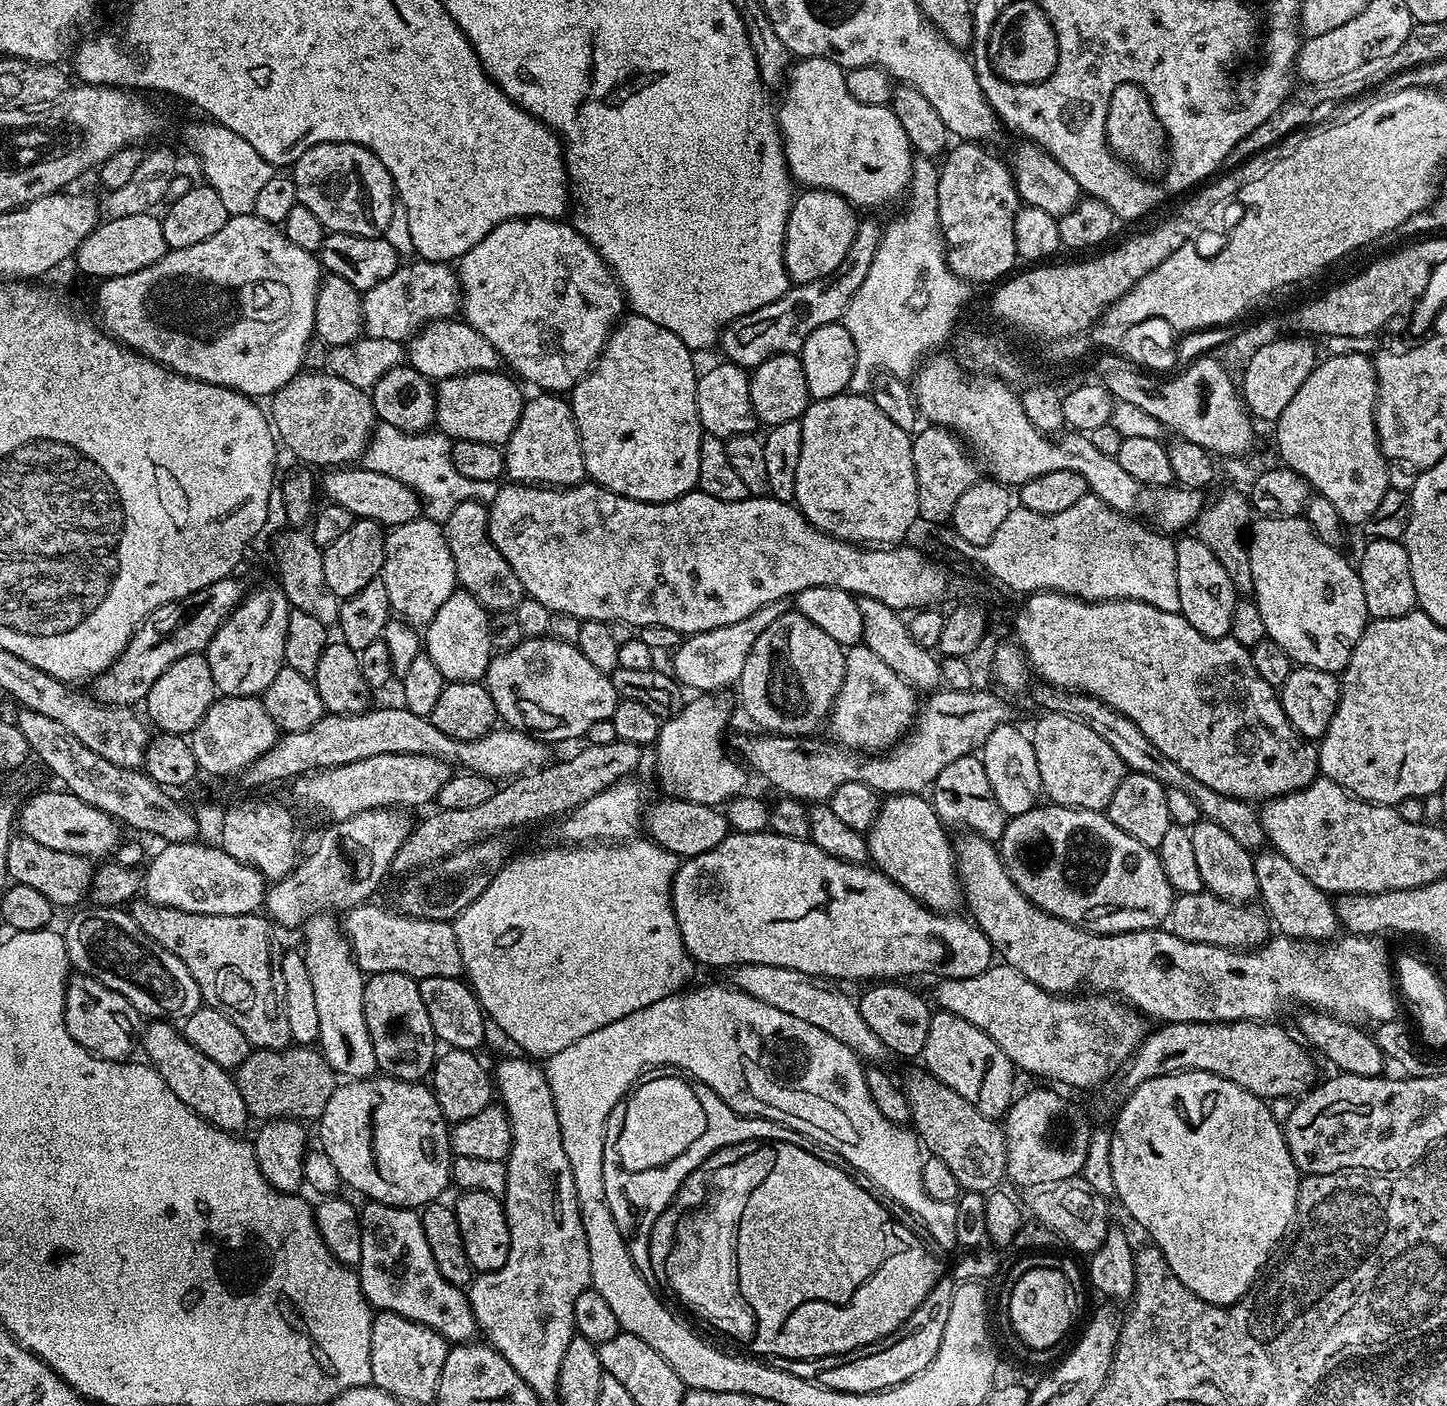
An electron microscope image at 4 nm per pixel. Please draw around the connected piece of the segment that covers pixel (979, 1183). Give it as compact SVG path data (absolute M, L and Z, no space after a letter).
M919 1071L910 1073L905 1080L902 1080L902 1087L912 1115L910 1124L921 1145L931 1155L942 1158L942 1162L946 1162L946 1166L950 1166L950 1171L954 1174L954 1178L958 1178L963 1191L987 1194L999 1189L1001 1187L1000 1179L1002 1181L1005 1179L1008 1170L1008 1147L1003 1127L988 1116L983 1116L973 1104L966 1102L966 1098L962 1098L962 1094L950 1090L950 1086L946 1086L931 1072Z

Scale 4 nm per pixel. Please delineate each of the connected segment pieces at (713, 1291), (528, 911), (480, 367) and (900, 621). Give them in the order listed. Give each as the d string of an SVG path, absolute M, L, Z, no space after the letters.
M747 1140L741 1144L734 1146L726 1146L722 1150L713 1152L707 1156L699 1166L689 1174L680 1184L680 1189L676 1191L676 1197L670 1202L670 1206L662 1215L656 1219L652 1227L652 1233L648 1239L650 1246L650 1262L652 1269L656 1275L656 1280L662 1282L665 1280L668 1283L668 1288L685 1304L688 1308L693 1308L698 1315L704 1320L709 1320L714 1327L720 1332L725 1332L732 1340L751 1341L756 1334L756 1316L752 1312L752 1308L744 1300L744 1296L740 1292L738 1286L738 1278L736 1277L736 1231L738 1230L738 1222L742 1218L742 1210L746 1210L746 1198L750 1198L750 1194L758 1186L762 1186L762 1182L766 1182L766 1174L770 1174L770 1170L774 1167L775 1147L771 1143L761 1142L759 1140Z
M633 838L627 842L589 842L579 846L564 846L568 848L548 848L545 852L532 852L529 856L520 856L509 859L501 868L499 874L490 881L486 886L486 890L482 890L482 894L478 894L478 898L474 898L474 902L470 902L470 906L466 906L466 910L462 910L452 924L454 934L458 938L458 948L462 950L462 960L464 962L464 976L473 992L476 994L476 1000L479 1002L481 1009L489 1021L492 1020L517 1044L519 1051L528 1058L547 1058L558 1054L558 1050L566 1050L566 1046L574 1046L574 1042L578 1042L578 1038L586 1038L586 1034L594 1034L594 1030L602 1030L602 1026L610 1026L610 1022L618 1022L618 1018L626 1018L626 1014L634 1014L634 1010L642 1010L646 1006L654 1006L654 1002L658 1002L667 996L675 996L677 992L685 987L684 984L692 976L692 968L694 969L693 957L689 956L687 950L684 949L680 927L676 922L676 915L672 909L672 880L676 877L676 869L678 867L678 858L672 852L666 852L659 848L657 844L653 844L647 838Z
M460 318L434 320L424 325L406 344L406 360L418 374L427 380L439 382L451 376L461 376L467 372L494 372L501 367L498 350L474 330L474 326Z
M861 596L857 599L856 609L864 620L862 644L886 662L891 670L901 676L909 687L924 694L931 694L941 687L940 660L935 651L918 646L908 633L905 617L890 606L876 601L872 597Z

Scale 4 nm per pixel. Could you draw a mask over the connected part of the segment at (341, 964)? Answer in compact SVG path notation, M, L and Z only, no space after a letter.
M335 915L309 916L308 921L302 926L302 933L304 932L302 955L306 962L306 971L310 974L310 983L314 985L314 1003L318 1010L318 1030L320 1031L318 1048L324 1053L326 1062L335 1070L337 1077L365 1080L367 1076L375 1076L378 1072L374 1046L370 1042L370 1030L366 1030L366 1014L364 1013L366 976L352 957L352 948L348 945L348 937L345 936L343 927L332 916Z

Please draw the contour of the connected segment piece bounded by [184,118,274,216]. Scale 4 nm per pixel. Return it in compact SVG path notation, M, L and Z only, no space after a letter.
M200 118L197 124L188 124L184 128L184 140L190 152L197 156L201 163L203 179L209 188L218 190L218 198L222 198L229 216L250 216L254 213L254 202L258 190L270 182L274 174L274 165L266 162L246 142L246 138L238 138L234 130L226 130L226 126Z

